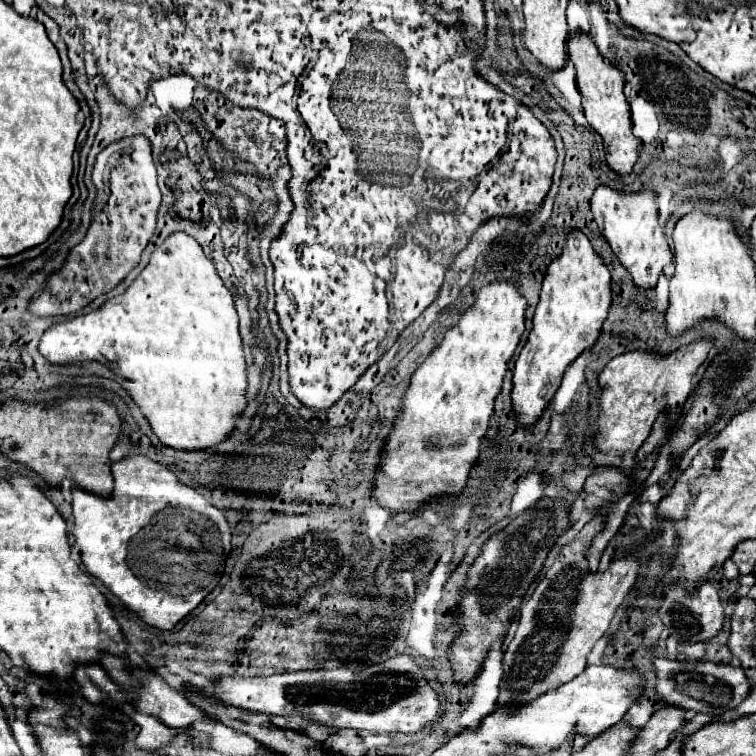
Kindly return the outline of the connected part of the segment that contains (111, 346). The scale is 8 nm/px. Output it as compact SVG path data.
M173 233L169 235L163 245L159 245L153 255L149 265L141 271L141 275L127 287L127 291L123 295L117 295L109 301L103 303L101 309L91 311L87 315L81 317L73 317L67 319L65 323L57 323L53 327L49 327L43 333L43 339L39 343L39 353L53 365L85 365L89 361L99 361L101 365L107 365L111 371L115 371L123 381L125 381L125 391L129 393L129 397L133 399L133 403L139 405L141 413L145 415L145 419L149 421L153 433L159 437L161 445L171 447L171 449L179 449L179 451L215 451L217 445L221 441L225 441L235 425L237 419L241 417L241 413L247 407L247 365L245 365L245 355L243 355L243 343L241 343L241 335L239 335L239 317L233 305L233 295L231 291L225 287L223 279L217 275L215 265L203 255L203 249L197 245L197 241L185 233Z

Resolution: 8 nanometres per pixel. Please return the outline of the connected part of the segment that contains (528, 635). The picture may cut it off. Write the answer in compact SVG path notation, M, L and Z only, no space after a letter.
M597 515L579 531L579 535L571 543L567 543L561 549L555 563L547 569L545 577L535 587L533 595L521 607L517 633L503 655L503 679L499 683L497 705L525 705L525 701L533 701L533 697L539 697L541 693L547 693L571 681L581 673L579 669L585 669L585 661L593 645L603 635L609 633L609 625L615 617L615 611L623 605L627 593L637 581L639 563L633 557L615 559L609 563L609 569L605 573L589 573L585 553L591 545L591 539L601 529L603 529L603 523L599 523L599 515Z

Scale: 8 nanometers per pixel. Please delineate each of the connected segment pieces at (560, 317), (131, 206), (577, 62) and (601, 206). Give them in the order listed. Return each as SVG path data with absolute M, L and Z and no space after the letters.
M573 231L567 237L561 257L557 257L545 275L541 301L535 309L533 329L523 345L515 369L511 389L511 409L519 427L533 427L541 413L549 407L555 391L561 385L565 369L601 335L603 321L611 305L611 273L593 251L589 239Z
M143 135L127 137L105 147L97 155L93 183L97 187L93 223L85 239L69 253L63 269L51 275L47 289L29 303L29 311L37 317L75 313L99 295L115 289L139 263L141 253L155 231L161 191L157 187L155 163L151 159L151 143L145 141Z
M589 35L573 37L567 47L569 47L569 59L573 61L573 65L577 69L577 89L583 97L585 117L587 117L591 129L597 131L603 139L603 149L607 153L605 161L607 161L609 169L615 171L617 175L629 175L639 157L639 153L637 153L639 141L631 131L631 113L629 113L629 105L623 95L623 85L625 85L623 73L619 73L617 67L603 61L603 57L599 55L599 51Z
M597 187L591 199L591 211L595 215L601 235L607 239L611 251L617 255L621 265L629 271L633 283L641 289L653 289L673 257L665 239L663 225L659 223L655 193L641 191L629 195L613 191L609 187Z

